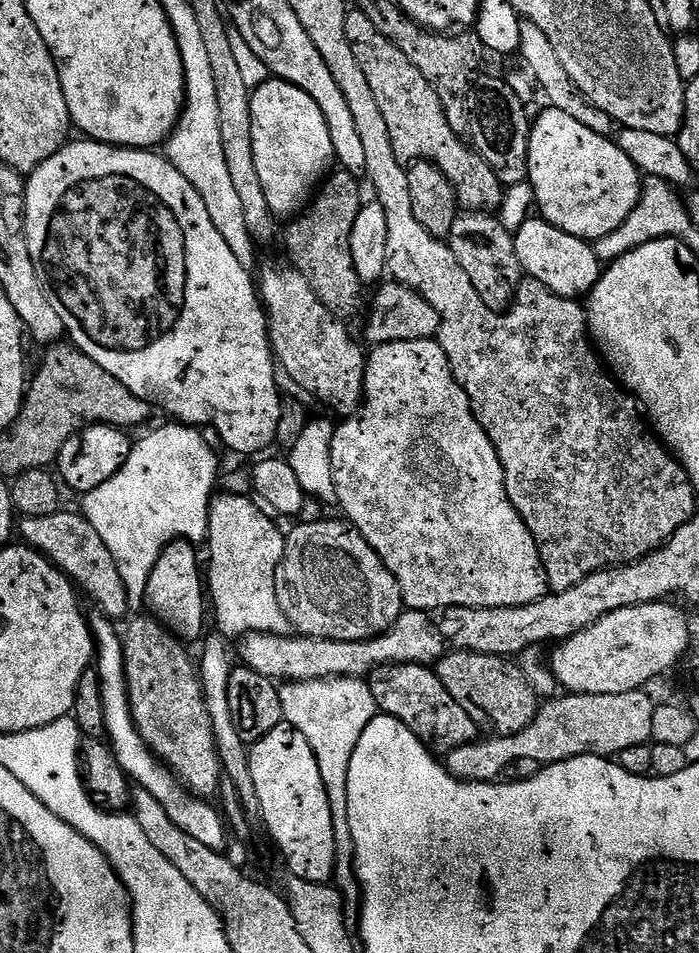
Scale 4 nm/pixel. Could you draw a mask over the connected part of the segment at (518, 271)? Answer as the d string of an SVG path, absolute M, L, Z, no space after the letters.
M464 212L457 215L454 226L450 226L446 243L454 258L458 258L458 266L466 270L478 298L486 302L490 311L505 312L512 305L518 286L526 276L524 267L518 262L515 235L508 232L495 215L486 212Z

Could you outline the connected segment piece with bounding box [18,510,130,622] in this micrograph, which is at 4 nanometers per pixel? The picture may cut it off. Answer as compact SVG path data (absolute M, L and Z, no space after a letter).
M61 510L46 518L21 519L18 536L24 539L21 541L27 547L33 548L55 564L85 597L88 595L100 607L97 609L109 620L120 622L120 619L123 621L129 615L126 586L122 582L122 576L118 574L118 566L110 550L106 550L106 542L98 538L98 530L94 530L94 526L90 526L90 522L79 511Z

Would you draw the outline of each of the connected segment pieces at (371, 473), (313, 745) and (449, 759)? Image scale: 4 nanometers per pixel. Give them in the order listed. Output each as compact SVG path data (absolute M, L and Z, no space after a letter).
M411 340L410 342L390 342L375 345L367 353L364 365L365 397L358 411L335 425L336 433L332 439L332 469L336 487L336 504L341 508L349 524L353 524L370 542L385 567L394 574L404 599L405 609L434 610L435 608L513 608L533 604L546 595L548 580L544 576L544 567L538 554L538 546L518 510L510 502L504 485L502 462L494 450L488 435L476 420L472 412L472 403L468 401L466 390L454 378L450 362L442 350L440 341Z
M336 676L332 680L301 680L288 682L279 689L283 723L294 726L298 734L310 742L310 750L314 750L314 758L318 758L318 770L322 774L322 782L326 782L326 798L330 798L330 818L334 818L334 886L344 899L344 921L348 931L356 934L360 931L360 901L362 893L360 880L356 876L356 855L354 854L354 838L350 834L350 814L346 810L346 782L350 774L350 758L354 758L354 746L358 746L358 738L362 738L362 730L370 726L370 722L378 714L374 694L370 694L367 679L352 676Z
M637 690L626 694L564 694L561 695L561 700L549 699L539 705L534 722L526 730L514 736L477 738L471 744L450 750L443 757L442 763L455 780L486 784L495 781L499 777L496 775L503 768L510 767L515 760L533 760L536 766L547 766L579 756L615 758L622 750L630 750L630 746L648 744L652 740L651 723L654 721L655 707L654 701L646 693L647 691Z

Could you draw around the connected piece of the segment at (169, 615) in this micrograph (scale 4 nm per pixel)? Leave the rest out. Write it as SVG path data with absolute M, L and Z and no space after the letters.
M176 541L159 555L147 579L145 609L157 623L176 639L191 644L203 637L204 616L208 614L202 570L198 568L197 549L187 541Z

